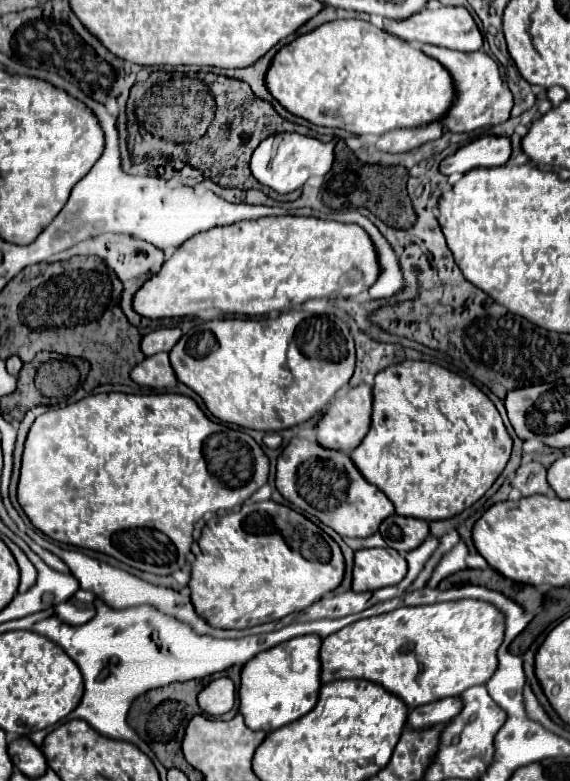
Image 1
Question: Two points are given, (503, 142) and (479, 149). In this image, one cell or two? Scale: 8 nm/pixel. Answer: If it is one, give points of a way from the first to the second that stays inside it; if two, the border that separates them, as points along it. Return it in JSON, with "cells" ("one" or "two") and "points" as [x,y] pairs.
{"cells":"one","points":[[491,147]]}

